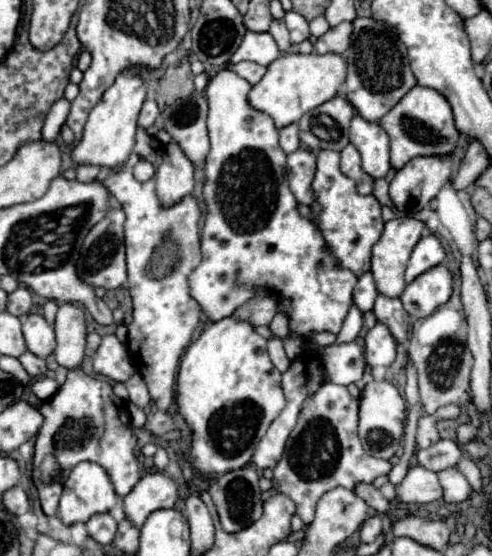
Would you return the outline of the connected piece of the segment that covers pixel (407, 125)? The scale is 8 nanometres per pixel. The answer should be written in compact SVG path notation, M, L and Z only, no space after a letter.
M415 85L379 123L391 141L391 165L401 169L413 157L433 157L433 155L451 155L459 147L461 133L455 127L451 105L445 97L429 87Z

